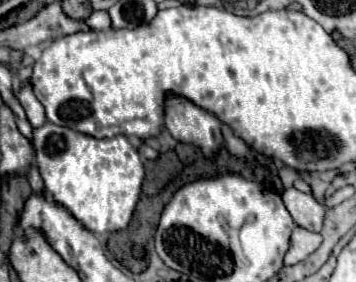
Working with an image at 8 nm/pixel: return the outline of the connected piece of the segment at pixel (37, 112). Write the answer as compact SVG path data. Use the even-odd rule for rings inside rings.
M23 82L17 98L19 98L19 102L21 102L21 106L23 106L29 122L31 122L35 128L43 126L43 124L45 124L45 110L43 110L41 102L35 98L29 82Z

